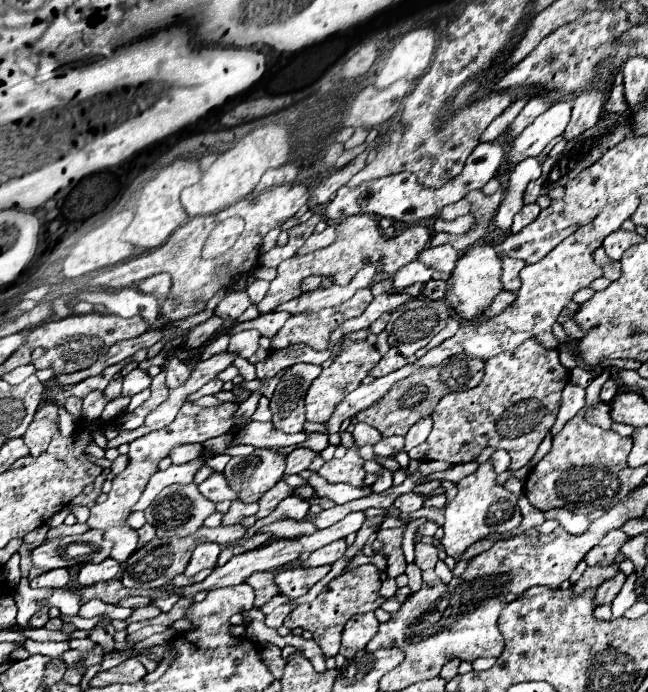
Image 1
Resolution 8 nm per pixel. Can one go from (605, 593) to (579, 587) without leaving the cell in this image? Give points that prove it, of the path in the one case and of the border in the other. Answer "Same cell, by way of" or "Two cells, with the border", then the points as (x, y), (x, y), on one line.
Two cells, with the border (596, 590), (598, 587), (600, 587), (600, 585), (603, 585), (605, 582), (608, 582), (608, 579), (615, 577), (617, 575), (617, 572), (619, 572)

